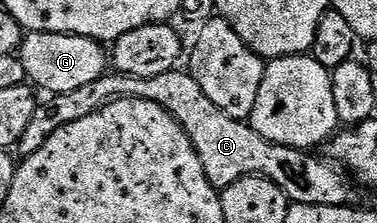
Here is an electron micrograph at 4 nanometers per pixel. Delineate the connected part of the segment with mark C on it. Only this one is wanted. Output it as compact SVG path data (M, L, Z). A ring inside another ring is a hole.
M176 67L165 75L153 75L149 79L104 75L93 83L85 83L85 87L77 91L58 94L54 98L55 109L51 105L43 104L36 108L33 119L29 119L29 127L25 127L25 135L21 135L19 140L18 156L24 158L41 151L41 147L45 147L45 139L49 139L53 131L69 123L77 123L77 119L85 119L85 115L93 115L109 103L132 97L157 103L165 112L173 115L173 119L177 119L179 126L194 143L211 186L217 190L227 189L243 177L258 175L277 183L277 187L285 191L288 201L297 205L351 207L356 204L360 190L346 169L330 159L322 161L321 158L314 157L311 154L314 152L306 148L282 145L265 139L247 121L238 121L225 115L225 111L221 111L221 107L217 107L217 103L213 103L213 99L209 99L205 91L201 91L201 83L197 83L195 76L189 71L183 70L182 73L181 70L182 68Z

